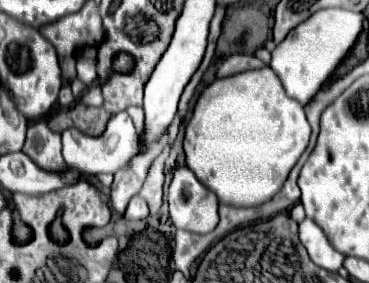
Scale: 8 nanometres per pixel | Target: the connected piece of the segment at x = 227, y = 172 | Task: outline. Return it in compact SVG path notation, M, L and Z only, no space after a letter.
M270 68L240 72L212 82L198 98L194 114L186 124L184 152L186 164L196 178L210 188L222 204L260 206L284 186L292 166L298 162L310 140L310 124L300 102L288 98L278 76Z

